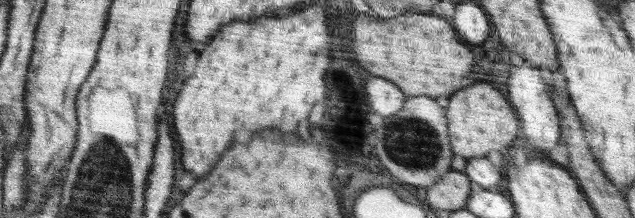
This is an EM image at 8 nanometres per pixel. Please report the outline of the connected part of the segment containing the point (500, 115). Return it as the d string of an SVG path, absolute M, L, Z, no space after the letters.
M476 83L472 87L456 91L450 97L447 115L451 134L451 148L456 155L467 160L472 158L486 158L488 151L500 151L512 145L514 137L518 135L518 119L504 99L504 95L490 87L488 83Z

